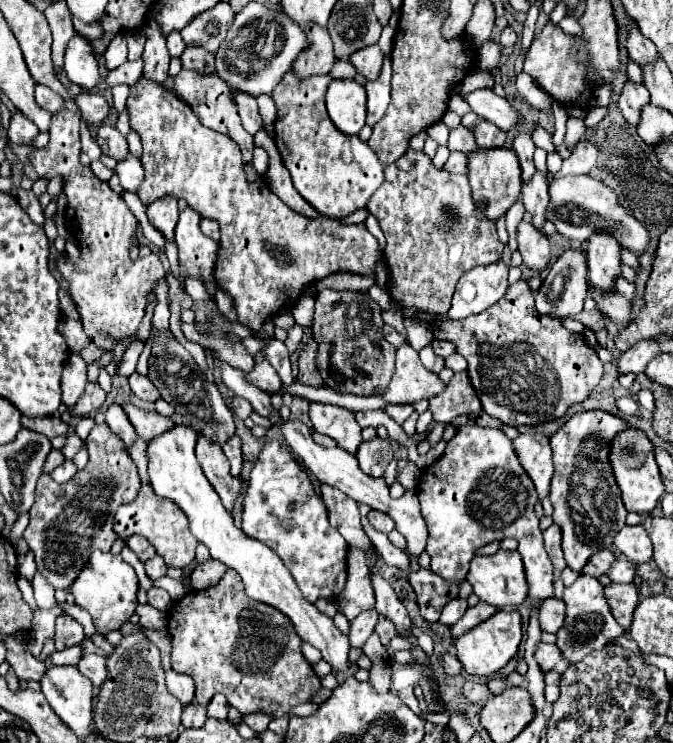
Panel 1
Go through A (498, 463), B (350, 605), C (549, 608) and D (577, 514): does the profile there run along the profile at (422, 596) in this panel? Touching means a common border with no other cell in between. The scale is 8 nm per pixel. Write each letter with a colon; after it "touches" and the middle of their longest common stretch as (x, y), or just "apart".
A: touches (441, 577)
B: apart
C: apart
D: apart

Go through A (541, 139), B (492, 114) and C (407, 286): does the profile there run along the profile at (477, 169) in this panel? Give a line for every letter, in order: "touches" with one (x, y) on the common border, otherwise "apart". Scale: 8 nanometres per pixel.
A: apart
B: apart
C: touches (473, 201)

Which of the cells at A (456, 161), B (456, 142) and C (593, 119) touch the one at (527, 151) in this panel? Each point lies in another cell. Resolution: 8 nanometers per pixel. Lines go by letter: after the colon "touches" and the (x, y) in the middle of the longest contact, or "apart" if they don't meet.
A: apart
B: apart
C: apart

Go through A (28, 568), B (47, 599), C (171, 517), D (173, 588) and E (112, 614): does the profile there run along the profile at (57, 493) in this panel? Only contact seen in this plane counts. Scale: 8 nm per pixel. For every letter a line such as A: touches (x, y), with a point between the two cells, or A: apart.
A: touches (34, 559)
B: touches (46, 578)
C: touches (117, 509)
D: apart
E: touches (85, 564)

